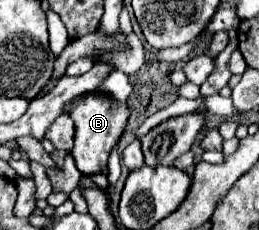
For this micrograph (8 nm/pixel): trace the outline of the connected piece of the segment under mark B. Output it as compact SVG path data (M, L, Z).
M82 94L76 98L76 104L70 112L74 124L76 124L76 136L74 136L74 148L72 148L72 158L76 160L78 170L84 176L94 176L100 172L106 172L108 168L108 158L112 148L118 144L124 126L128 122L128 106L126 104L114 104L108 96L104 94Z

